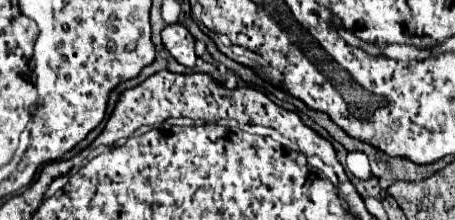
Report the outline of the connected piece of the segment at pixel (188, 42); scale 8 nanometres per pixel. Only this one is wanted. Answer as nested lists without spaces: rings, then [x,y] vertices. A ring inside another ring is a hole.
[[[172,24],[162,30],[162,40],[166,50],[186,68],[194,68],[196,54],[194,54],[194,38],[182,24]]]

